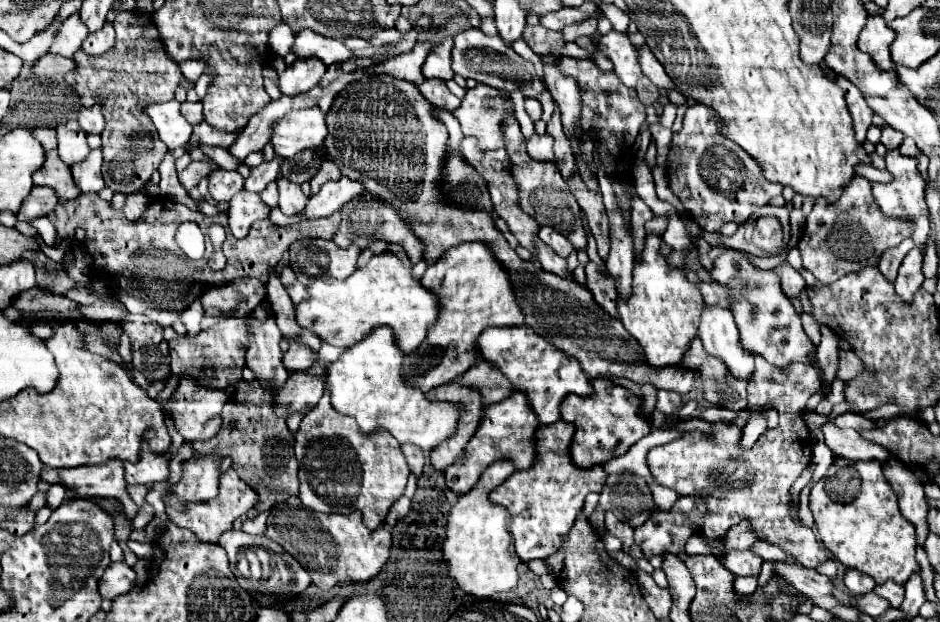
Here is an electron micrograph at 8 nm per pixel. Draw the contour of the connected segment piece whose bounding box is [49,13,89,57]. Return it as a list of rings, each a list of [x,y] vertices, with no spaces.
[[[73,13],[71,17],[67,17],[61,25],[61,29],[57,31],[55,35],[55,41],[51,45],[51,53],[53,55],[63,55],[63,57],[71,57],[79,47],[81,47],[81,41],[83,37],[87,35],[89,31],[85,31],[85,25],[81,25],[81,19],[79,19],[79,13]]]

